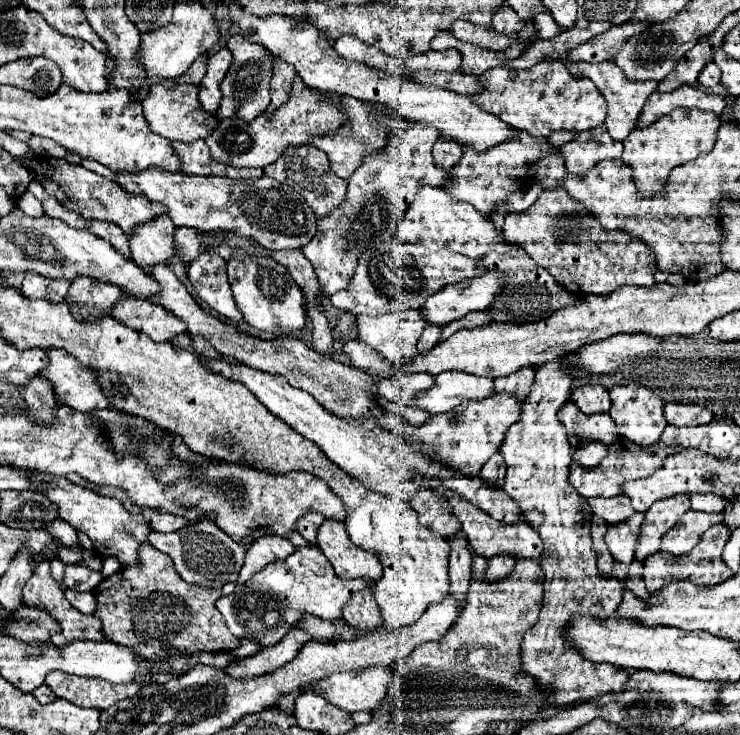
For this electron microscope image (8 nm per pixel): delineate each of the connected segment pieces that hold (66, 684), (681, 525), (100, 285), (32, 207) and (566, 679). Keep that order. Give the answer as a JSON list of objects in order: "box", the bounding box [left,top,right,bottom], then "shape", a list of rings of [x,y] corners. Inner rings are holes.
[{"box":[46,672,150,710],"shape":[[[50,672],[46,676],[46,684],[58,698],[70,700],[76,706],[84,708],[100,708],[106,710],[114,702],[122,698],[132,698],[138,694],[142,686],[150,680],[142,678],[142,682],[126,682],[126,684],[112,684],[102,678],[78,678],[66,672]]]},{"box":[660,510,724,556],"shape":[[[688,510],[686,514],[682,514],[682,518],[678,520],[678,524],[664,534],[660,550],[668,552],[668,554],[674,554],[674,556],[688,554],[698,544],[698,540],[702,538],[702,534],[710,526],[714,526],[718,522],[724,522],[724,512],[708,514],[708,512]]]},{"box":[66,278,120,320],"shape":[[[76,278],[66,296],[74,316],[82,320],[96,320],[102,314],[110,314],[116,300],[120,300],[118,286],[106,286],[104,282],[94,282],[94,278]]]},{"box":[16,192,42,216],"shape":[[[26,192],[22,198],[18,198],[16,204],[22,206],[22,210],[24,210],[28,216],[40,216],[40,214],[42,214],[42,204],[40,204],[30,192]]]},{"box":[500,354,630,704],"shape":[[[568,354],[558,358],[558,362],[546,362],[546,366],[536,368],[536,380],[526,398],[522,418],[510,426],[500,448],[506,460],[502,488],[518,502],[518,506],[522,506],[522,514],[526,514],[546,546],[546,558],[540,562],[546,576],[544,606],[540,620],[524,636],[522,670],[532,674],[540,682],[540,688],[554,690],[554,704],[576,704],[608,692],[622,692],[630,680],[628,670],[614,668],[606,662],[590,662],[582,658],[582,654],[574,654],[574,650],[562,642],[562,626],[566,626],[570,614],[594,614],[596,618],[606,618],[616,612],[624,592],[622,580],[600,576],[590,540],[592,510],[586,504],[586,498],[582,498],[568,480],[572,450],[566,438],[566,428],[558,420],[558,410],[568,402],[574,382],[566,358]]]}]

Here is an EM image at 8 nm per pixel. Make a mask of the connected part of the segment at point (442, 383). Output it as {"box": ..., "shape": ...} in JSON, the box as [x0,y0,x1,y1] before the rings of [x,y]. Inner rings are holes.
{"box":[416,370,494,414],"shape":[[[446,370],[436,376],[430,390],[416,394],[416,406],[430,414],[442,414],[464,400],[486,398],[490,394],[494,394],[494,378],[478,378],[474,374]]]}

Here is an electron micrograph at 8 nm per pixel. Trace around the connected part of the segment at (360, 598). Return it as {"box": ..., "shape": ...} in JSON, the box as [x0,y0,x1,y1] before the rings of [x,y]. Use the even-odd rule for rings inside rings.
{"box":[342,588,382,630],"shape":[[[368,588],[354,594],[348,600],[348,604],[342,610],[342,618],[350,622],[352,626],[356,626],[358,630],[372,630],[372,628],[382,626],[382,614]]]}

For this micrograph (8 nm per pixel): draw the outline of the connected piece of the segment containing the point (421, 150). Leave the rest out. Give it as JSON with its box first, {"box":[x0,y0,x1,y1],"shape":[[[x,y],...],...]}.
{"box":[302,118,448,296],"shape":[[[406,118],[404,122],[406,130],[390,134],[390,142],[386,144],[384,152],[378,150],[378,154],[362,160],[362,166],[358,166],[358,170],[354,170],[354,174],[348,178],[348,192],[342,200],[342,206],[332,210],[330,216],[318,220],[316,236],[302,248],[318,274],[324,296],[332,296],[348,286],[358,256],[364,250],[396,234],[396,226],[420,186],[442,186],[448,178],[448,172],[440,170],[432,160],[432,146],[440,134],[430,126],[422,126],[420,122],[410,122]]]}

